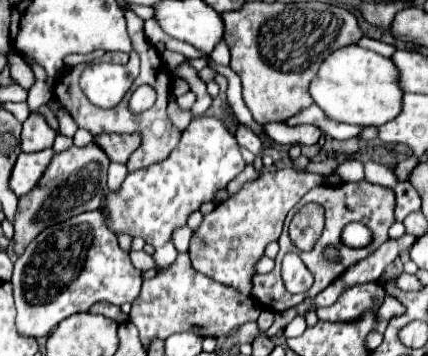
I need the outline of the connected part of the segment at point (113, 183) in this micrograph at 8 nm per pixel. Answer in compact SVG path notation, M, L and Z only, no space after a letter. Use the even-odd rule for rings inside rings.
M111 163L109 165L109 175L107 175L107 187L109 187L109 191L119 191L125 175L127 175L127 167L125 165Z

